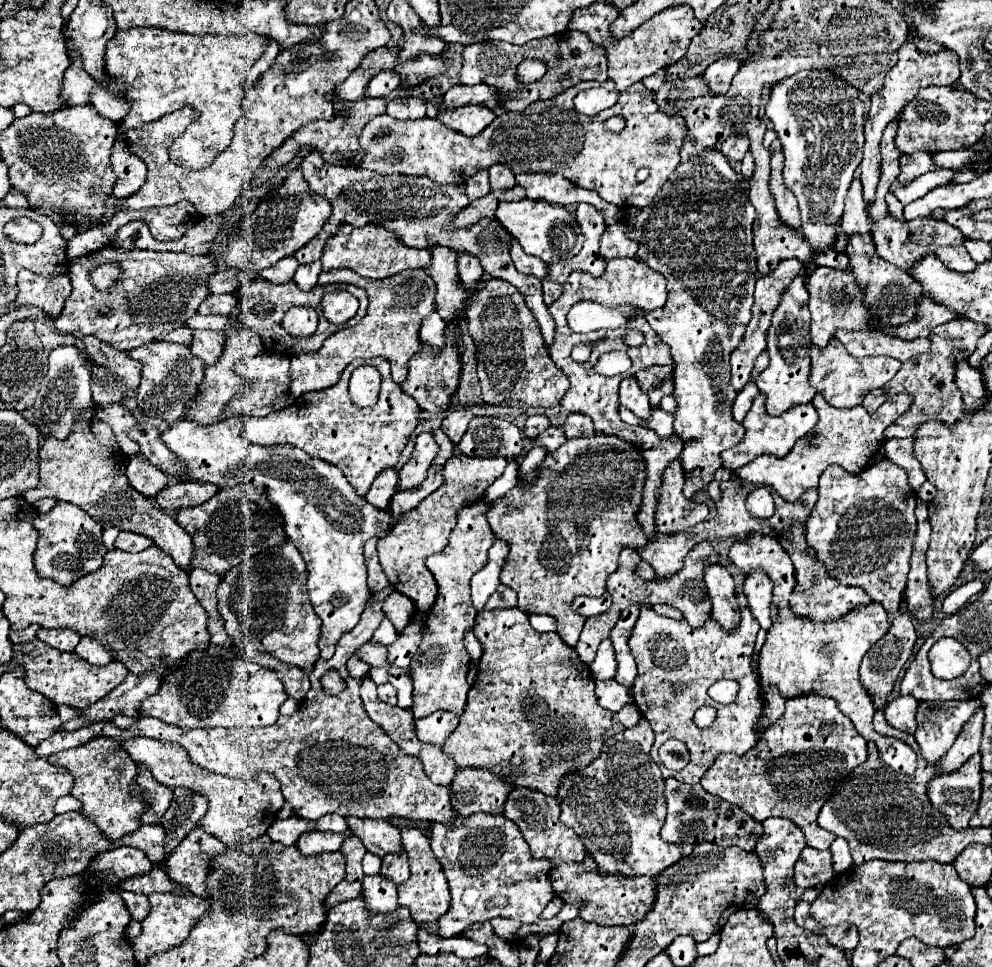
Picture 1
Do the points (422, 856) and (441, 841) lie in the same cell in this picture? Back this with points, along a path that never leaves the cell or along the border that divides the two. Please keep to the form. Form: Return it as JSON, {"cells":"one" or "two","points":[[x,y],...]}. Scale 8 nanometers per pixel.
{"cells":"two","points":[[428,833],[432,852],[436,860],[441,864],[451,892],[450,909],[446,912],[445,916],[439,919],[438,934]]}

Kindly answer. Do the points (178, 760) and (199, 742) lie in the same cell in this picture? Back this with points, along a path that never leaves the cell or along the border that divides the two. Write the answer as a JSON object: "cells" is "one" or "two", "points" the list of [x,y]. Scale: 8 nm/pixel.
{"cells":"two","points":[[160,740],[180,744],[182,748],[188,751],[188,756],[194,761],[194,764],[198,764],[198,766],[209,771]]}

